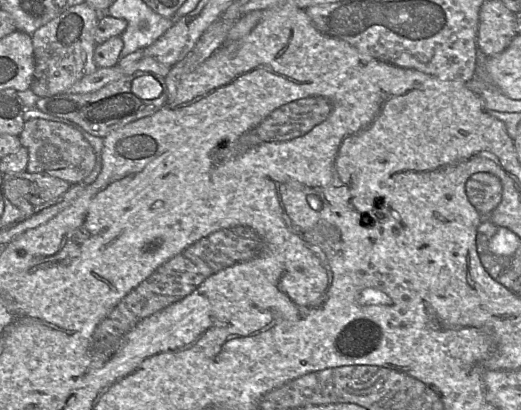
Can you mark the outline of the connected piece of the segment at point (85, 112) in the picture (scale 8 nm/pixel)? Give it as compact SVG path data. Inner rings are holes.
M135 72L129 76L110 82L95 92L63 93L49 97L40 97L36 108L52 116L64 118L80 125L89 134L104 138L112 131L138 119L156 113L167 103L167 87L164 77L154 75L162 87L162 93L157 98L143 100L131 92L134 79L149 72Z

